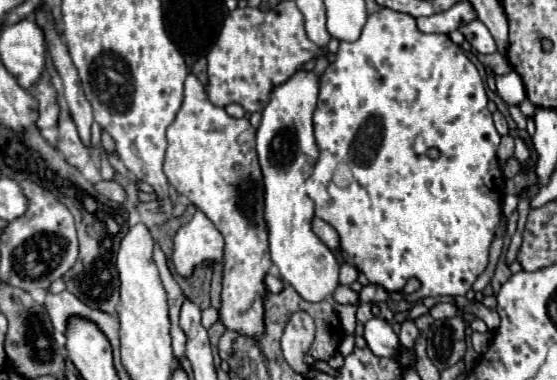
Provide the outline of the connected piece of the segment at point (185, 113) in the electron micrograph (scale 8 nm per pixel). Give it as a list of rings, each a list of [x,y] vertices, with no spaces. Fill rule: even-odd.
[[[189,74],[185,80],[185,100],[175,118],[175,122],[167,130],[167,152],[165,152],[165,176],[169,184],[183,196],[189,198],[199,210],[207,214],[207,218],[217,226],[217,230],[225,238],[223,248],[223,290],[221,290],[221,308],[219,320],[227,330],[233,330],[241,336],[251,336],[257,342],[263,338],[263,302],[267,296],[265,276],[271,268],[271,258],[267,252],[267,228],[263,228],[263,176],[259,172],[259,160],[255,156],[255,128],[247,118],[231,118],[225,108],[211,104],[205,98],[203,84],[197,76]],[[239,164],[239,172],[235,170]]]

